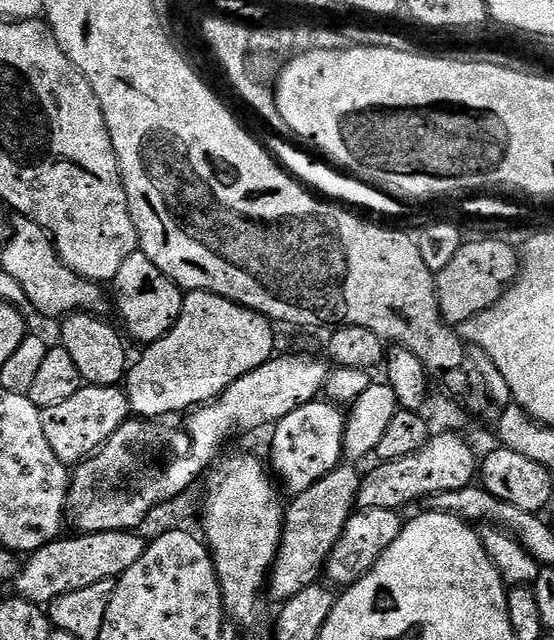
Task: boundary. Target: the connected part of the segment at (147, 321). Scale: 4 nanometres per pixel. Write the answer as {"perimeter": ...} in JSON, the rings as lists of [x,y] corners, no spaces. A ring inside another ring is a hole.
{"perimeter":[[[141,252],[129,256],[129,260],[121,264],[113,289],[113,306],[114,309],[115,306],[119,309],[119,318],[124,326],[122,329],[128,339],[136,338],[137,341],[143,342],[142,344],[161,340],[161,336],[165,336],[173,328],[177,316],[181,316],[184,291],[180,290],[173,280],[169,280],[169,276],[165,276],[165,272],[157,268],[157,264],[153,264],[149,256]]]}

